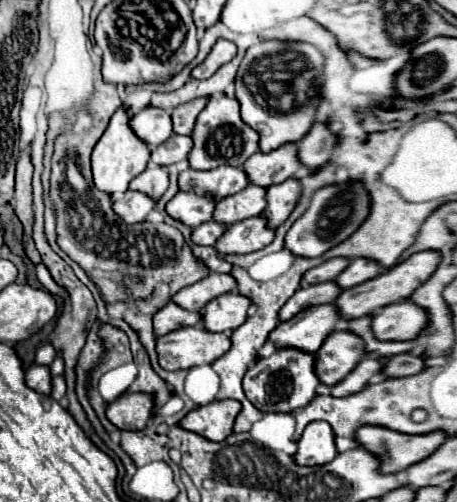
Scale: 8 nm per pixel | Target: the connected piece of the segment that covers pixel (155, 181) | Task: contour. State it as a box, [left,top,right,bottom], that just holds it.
[129,163,169,199]

